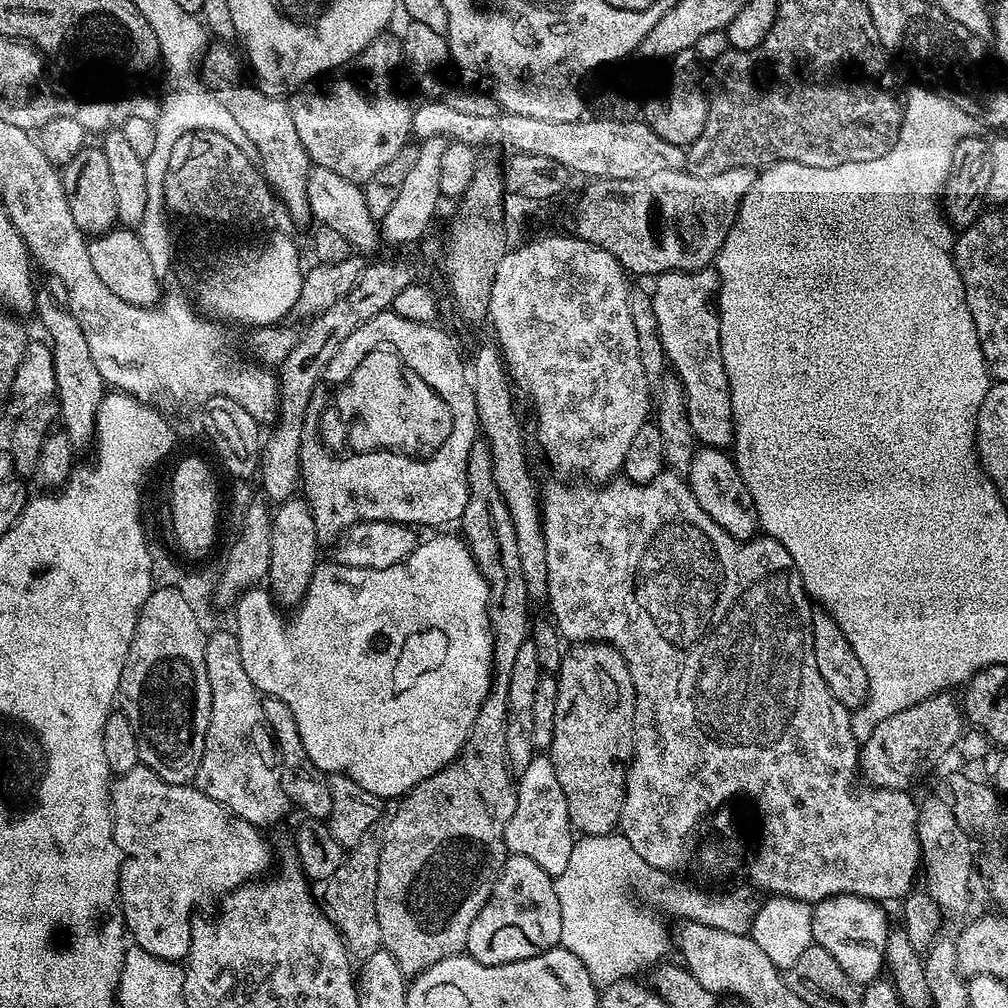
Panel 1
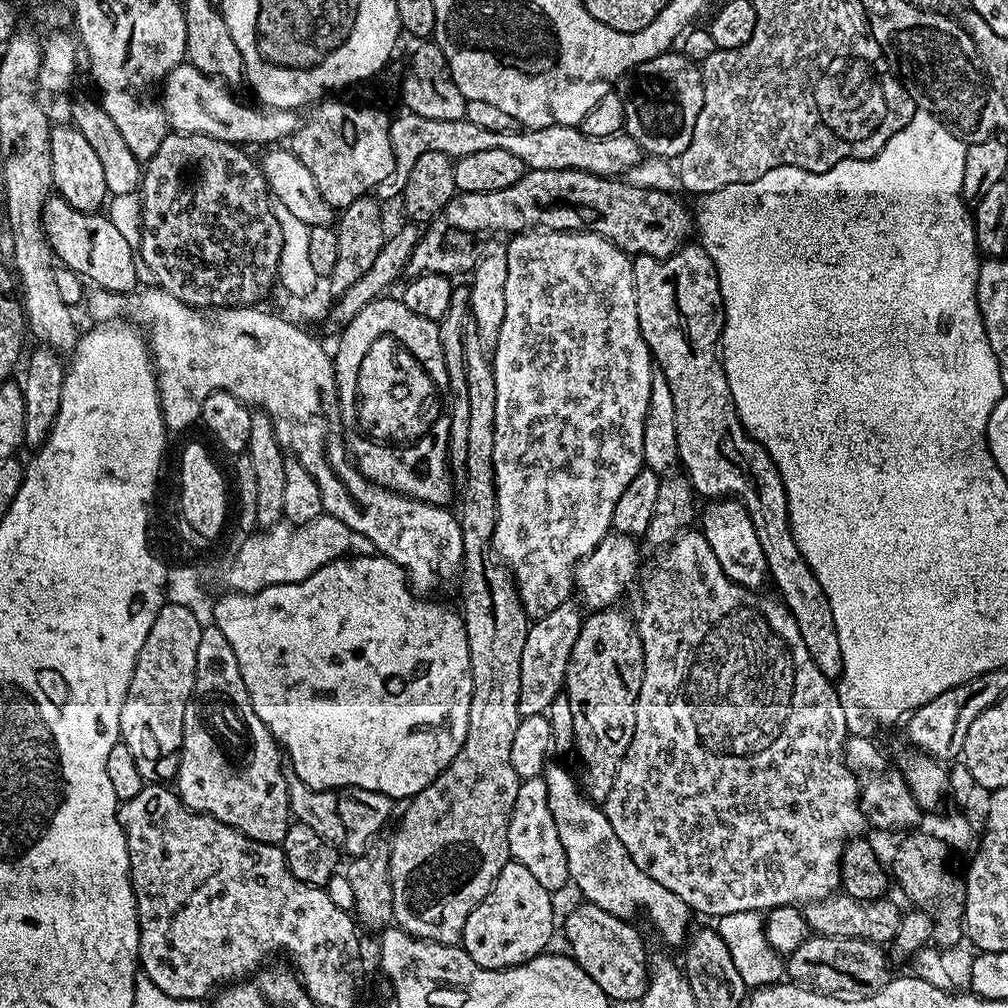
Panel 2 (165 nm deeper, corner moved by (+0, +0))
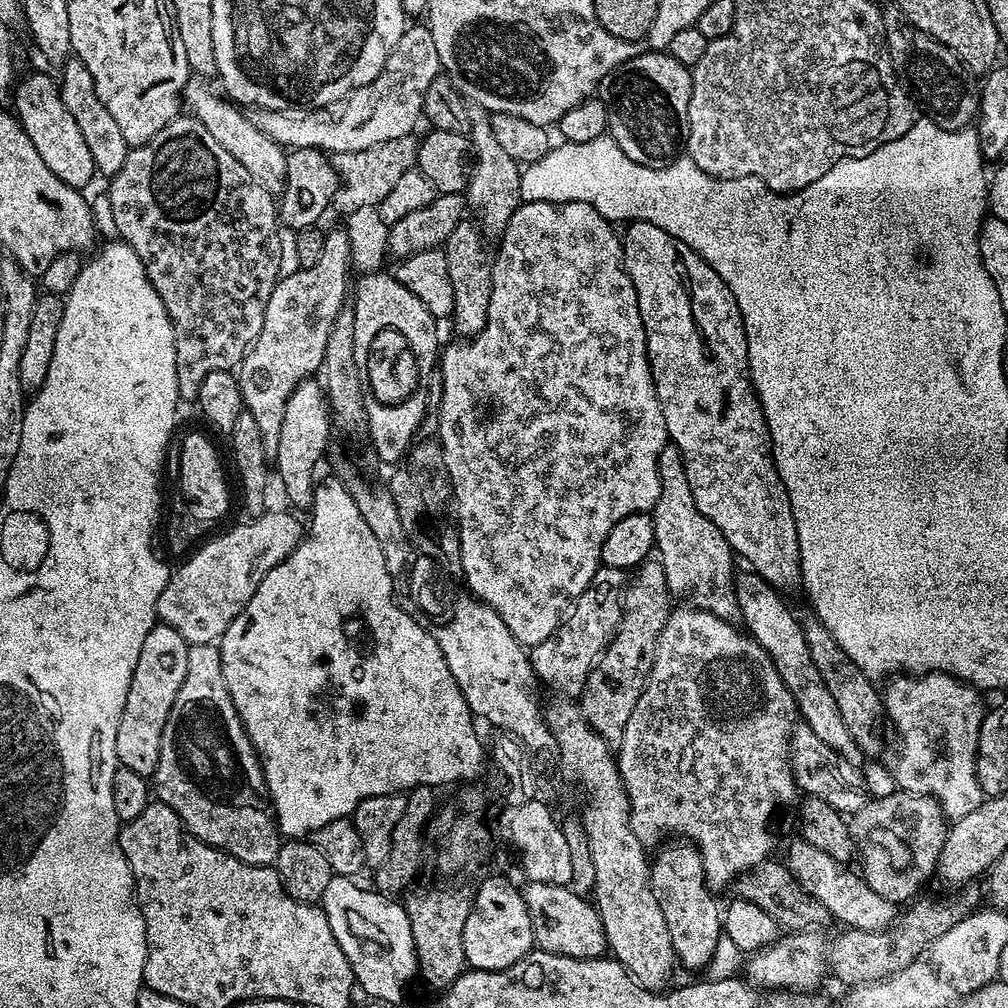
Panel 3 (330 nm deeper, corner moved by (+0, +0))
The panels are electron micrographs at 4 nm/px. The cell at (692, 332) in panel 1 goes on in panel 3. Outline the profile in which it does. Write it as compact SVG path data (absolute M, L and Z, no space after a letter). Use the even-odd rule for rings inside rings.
M631 221L628 228L622 232L624 245L624 269L634 282L634 290L638 298L638 310L642 314L642 326L646 338L646 350L648 351L648 364L652 367L652 381L656 387L656 397L662 410L662 418L666 422L668 439L675 444L676 449L682 454L686 466L686 478L690 478L690 490L694 490L694 502L698 502L698 510L722 530L726 542L732 547L733 553L745 560L747 567L757 572L763 580L781 594L789 594L795 588L801 587L800 578L800 551L798 550L798 530L794 510L790 506L790 498L786 494L786 486L776 469L776 463L772 457L772 439L768 433L768 424L764 420L764 411L760 405L760 399L756 397L756 391L752 389L752 378L748 374L748 343L746 342L746 330L742 322L742 314L738 310L738 302L734 294L730 294L730 286L722 282L720 277L708 263L700 258L686 242L666 234L666 230L658 230L654 222Z

